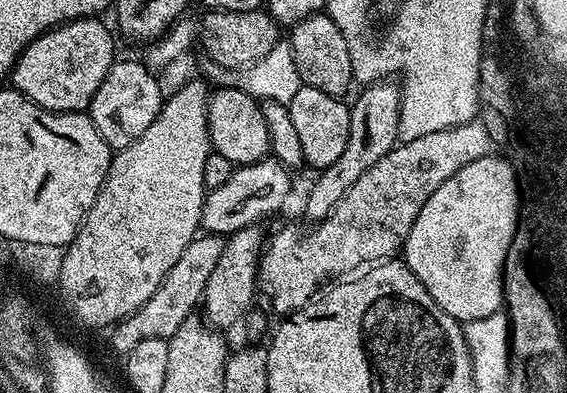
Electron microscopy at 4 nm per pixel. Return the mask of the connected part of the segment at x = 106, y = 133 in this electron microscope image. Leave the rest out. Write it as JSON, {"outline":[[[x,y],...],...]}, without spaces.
{"outline":[[[114,59],[107,70],[107,78],[99,82],[99,90],[95,90],[87,109],[95,130],[99,130],[113,150],[131,146],[131,142],[135,142],[135,138],[139,138],[161,112],[161,84],[153,77],[156,75],[140,59],[137,60]]]}

